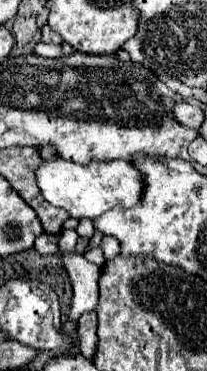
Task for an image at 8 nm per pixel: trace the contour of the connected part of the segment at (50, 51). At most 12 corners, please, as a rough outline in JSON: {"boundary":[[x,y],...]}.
{"boundary":[[39,42],[35,54],[59,58],[61,46]]}

